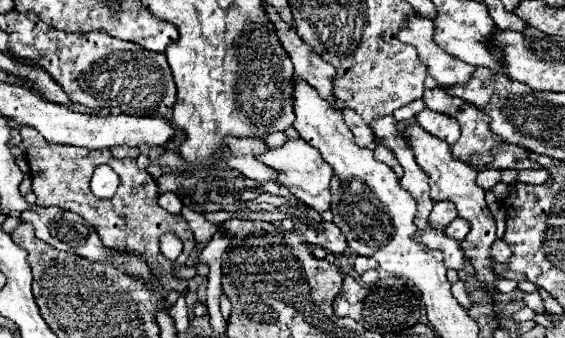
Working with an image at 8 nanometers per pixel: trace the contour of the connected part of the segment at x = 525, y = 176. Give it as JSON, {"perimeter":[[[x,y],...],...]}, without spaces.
{"perimeter":[[[532,169],[532,171],[518,171],[518,181],[530,183],[530,185],[540,185],[548,179],[546,169]]]}

